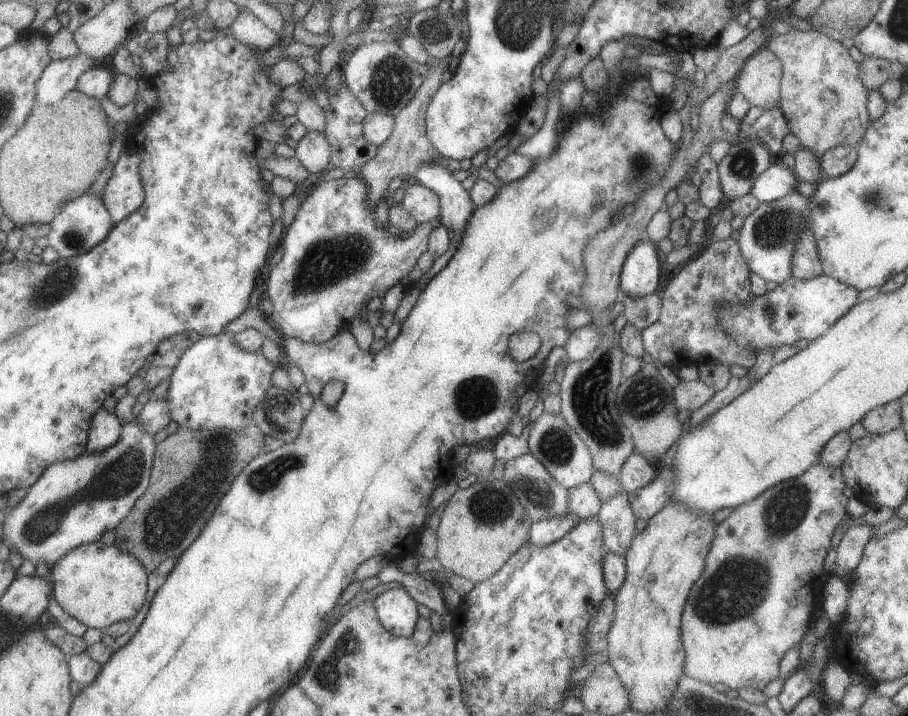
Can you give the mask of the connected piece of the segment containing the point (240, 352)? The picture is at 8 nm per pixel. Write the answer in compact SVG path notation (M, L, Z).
M224 332L211 337L200 337L180 357L174 372L170 377L170 386L166 396L169 415L180 427L193 431L228 430L242 431L254 422L253 414L256 405L264 398L266 391L275 386L272 383L272 372L277 365L266 358L261 350L244 350L233 337L232 333Z

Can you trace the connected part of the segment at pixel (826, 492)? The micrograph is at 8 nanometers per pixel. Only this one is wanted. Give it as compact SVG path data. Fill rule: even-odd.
M819 458L803 475L775 484L751 501L737 506L728 518L717 524L705 569L700 578L693 584L681 616L681 637L685 652L684 674L711 685L723 682L726 686L737 691L742 688L758 688L758 690L763 691L769 682L778 678L780 660L790 648L798 647L801 640L808 634L821 604L823 584L832 575L827 572L824 563L831 549L830 540L832 540L834 530L842 523L847 513L849 496L843 492L845 487L841 467L826 466Z

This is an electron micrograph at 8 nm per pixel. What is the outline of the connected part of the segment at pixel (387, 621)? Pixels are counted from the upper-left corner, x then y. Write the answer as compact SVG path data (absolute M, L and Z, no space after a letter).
M404 587L389 589L373 601L382 626L397 637L412 637L420 618L417 602Z

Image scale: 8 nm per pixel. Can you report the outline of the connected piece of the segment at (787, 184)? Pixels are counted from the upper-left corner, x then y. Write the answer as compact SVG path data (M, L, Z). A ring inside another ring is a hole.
M770 165L756 180L751 193L761 202L769 203L786 196L799 182L788 166Z

